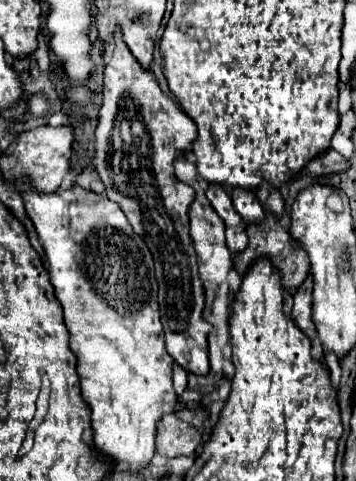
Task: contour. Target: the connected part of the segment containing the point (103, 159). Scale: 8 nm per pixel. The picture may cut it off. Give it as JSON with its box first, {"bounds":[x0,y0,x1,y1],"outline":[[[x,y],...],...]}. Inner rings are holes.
{"bounds":[95,28,209,374],"outline":[[[115,28],[113,42],[115,46],[105,66],[103,106],[95,132],[95,168],[105,184],[107,198],[121,204],[135,234],[145,240],[153,254],[167,352],[185,370],[207,374],[209,324],[201,318],[205,296],[187,216],[195,192],[191,186],[177,180],[173,172],[175,156],[191,146],[197,136],[197,126],[181,106],[159,88],[155,74],[131,56],[123,42],[121,28]]]}

